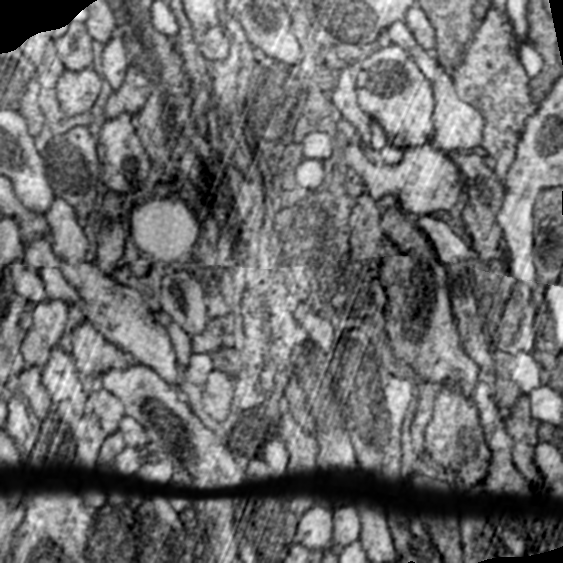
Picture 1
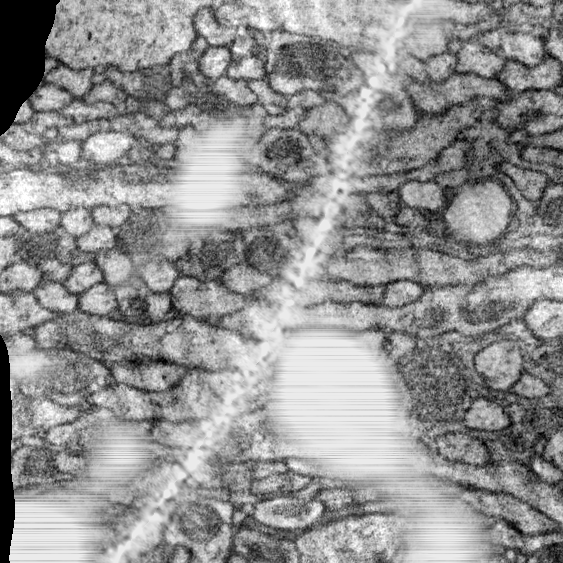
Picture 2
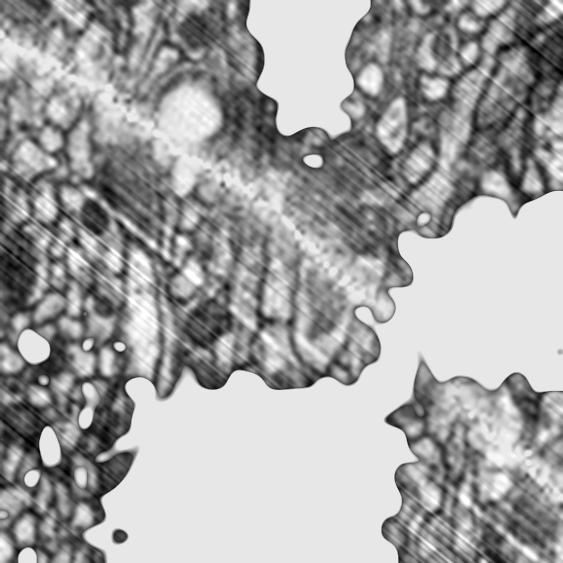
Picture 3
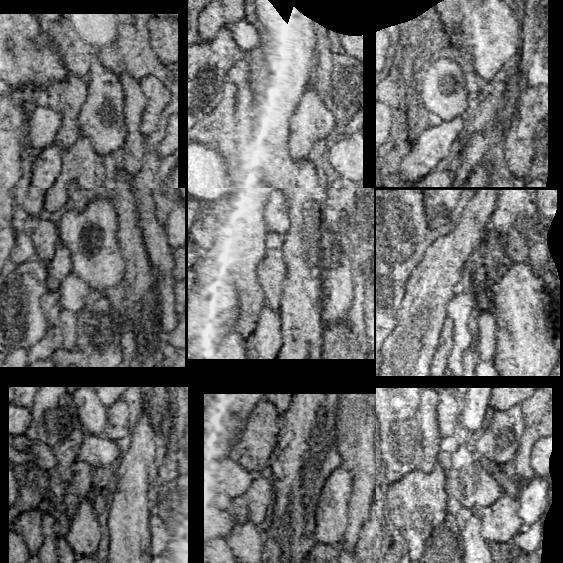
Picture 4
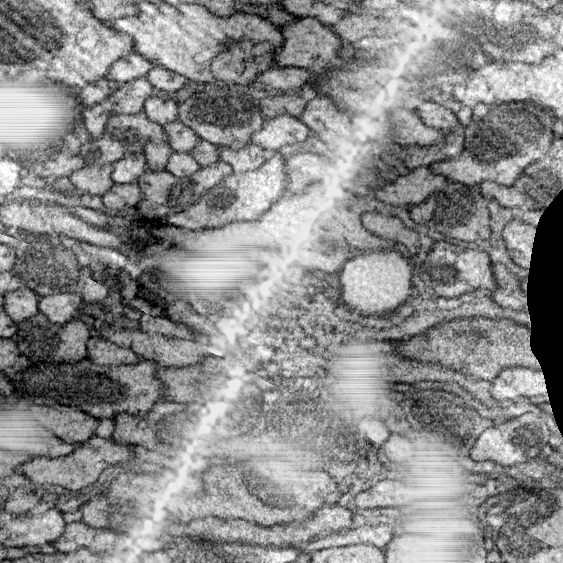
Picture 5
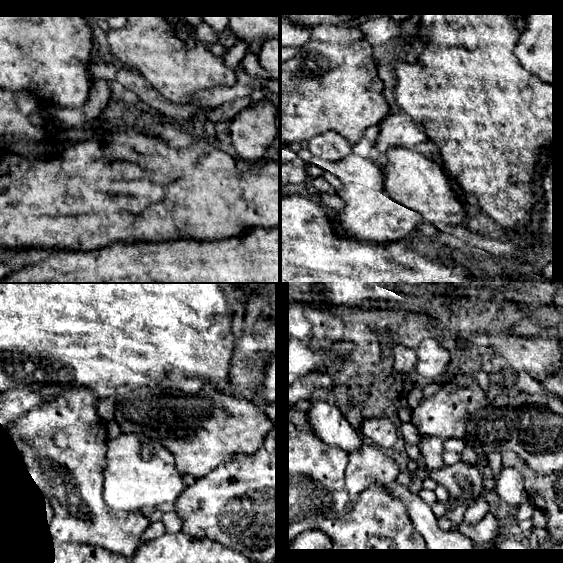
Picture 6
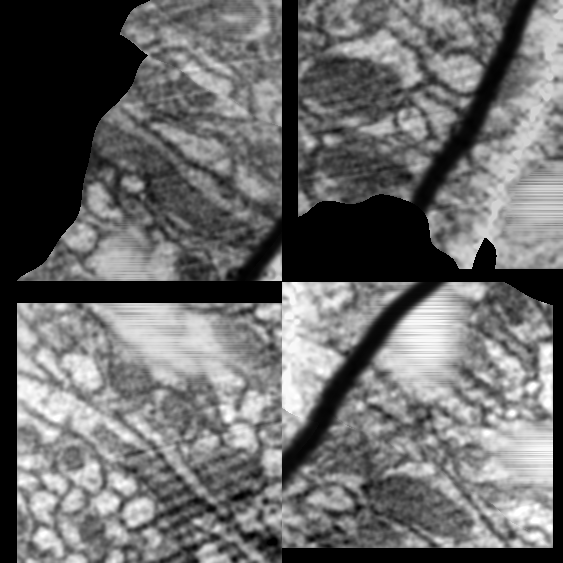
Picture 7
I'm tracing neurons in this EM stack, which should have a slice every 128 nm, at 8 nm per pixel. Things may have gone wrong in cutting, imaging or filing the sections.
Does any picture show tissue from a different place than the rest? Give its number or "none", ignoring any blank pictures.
6

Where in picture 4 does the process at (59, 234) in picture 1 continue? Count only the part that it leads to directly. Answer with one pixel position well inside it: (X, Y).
(102, 118)

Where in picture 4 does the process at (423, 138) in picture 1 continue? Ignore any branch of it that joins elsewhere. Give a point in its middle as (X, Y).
(445, 92)

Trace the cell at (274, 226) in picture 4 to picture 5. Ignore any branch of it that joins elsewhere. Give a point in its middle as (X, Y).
(246, 361)

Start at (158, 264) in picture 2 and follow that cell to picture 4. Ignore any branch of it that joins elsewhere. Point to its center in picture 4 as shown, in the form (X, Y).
(232, 479)

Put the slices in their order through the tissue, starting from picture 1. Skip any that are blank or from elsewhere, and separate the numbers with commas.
1, 5, 7, 3, 2, 4

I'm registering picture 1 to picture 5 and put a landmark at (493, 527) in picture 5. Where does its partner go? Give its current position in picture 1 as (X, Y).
(354, 50)

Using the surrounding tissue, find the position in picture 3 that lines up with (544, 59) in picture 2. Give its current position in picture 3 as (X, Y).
(45, 26)

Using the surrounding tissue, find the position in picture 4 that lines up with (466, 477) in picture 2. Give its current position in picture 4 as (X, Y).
(468, 209)

